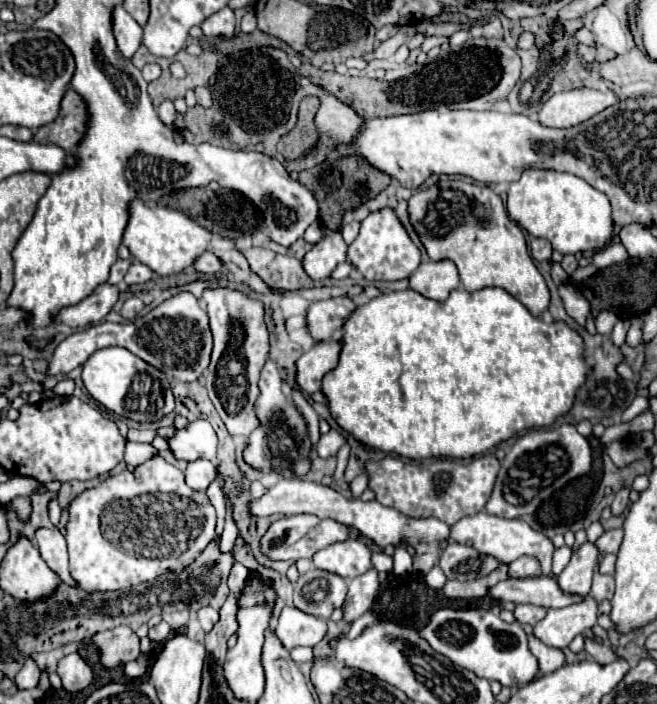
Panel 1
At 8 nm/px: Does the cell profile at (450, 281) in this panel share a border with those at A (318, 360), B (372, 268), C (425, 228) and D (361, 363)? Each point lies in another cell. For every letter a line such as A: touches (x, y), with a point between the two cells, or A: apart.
A: apart
B: touches (414, 270)
C: touches (454, 265)
D: touches (430, 298)

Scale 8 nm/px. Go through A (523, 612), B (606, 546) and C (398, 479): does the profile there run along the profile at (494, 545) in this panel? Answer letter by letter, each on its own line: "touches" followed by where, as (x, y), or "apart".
A: apart
B: apart
C: touches (467, 515)

